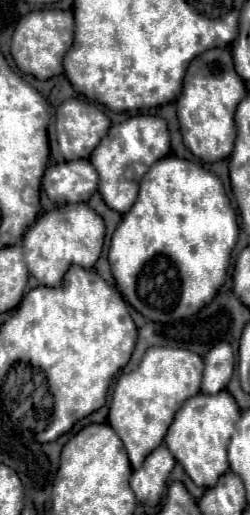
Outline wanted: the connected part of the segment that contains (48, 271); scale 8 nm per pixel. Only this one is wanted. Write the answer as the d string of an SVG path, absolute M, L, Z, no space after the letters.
M83 202L43 214L23 236L23 254L29 274L35 276L43 286L57 286L69 266L77 264L81 268L93 268L103 248L103 236L103 218Z

